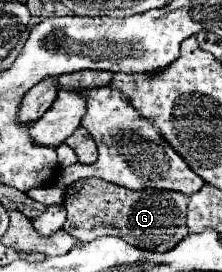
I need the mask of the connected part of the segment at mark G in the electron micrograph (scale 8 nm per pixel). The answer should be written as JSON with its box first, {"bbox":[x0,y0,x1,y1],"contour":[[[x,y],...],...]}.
{"bbox":[63,177,189,251],"contour":[[[95,177],[79,179],[69,185],[63,201],[67,209],[67,221],[63,229],[77,241],[93,241],[101,235],[117,235],[141,249],[167,251],[189,233],[185,225],[187,201],[189,201],[187,195],[175,191],[159,189],[131,191]]]}

